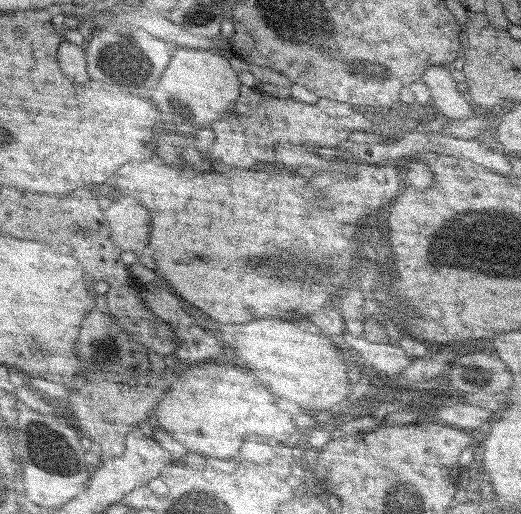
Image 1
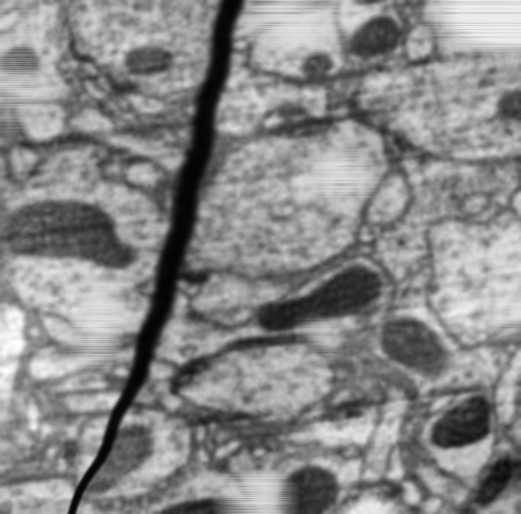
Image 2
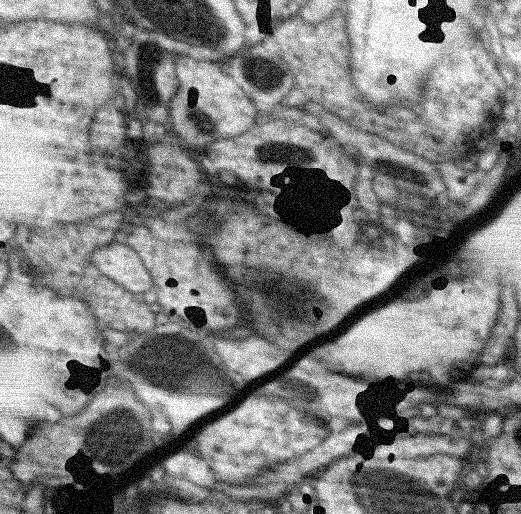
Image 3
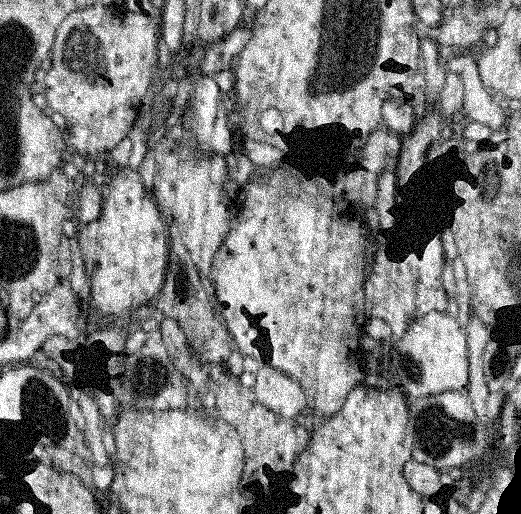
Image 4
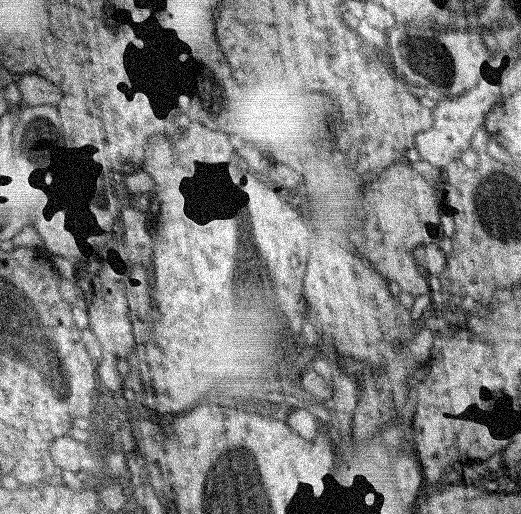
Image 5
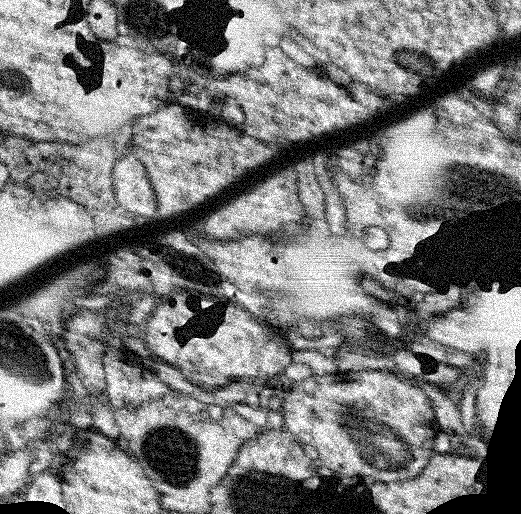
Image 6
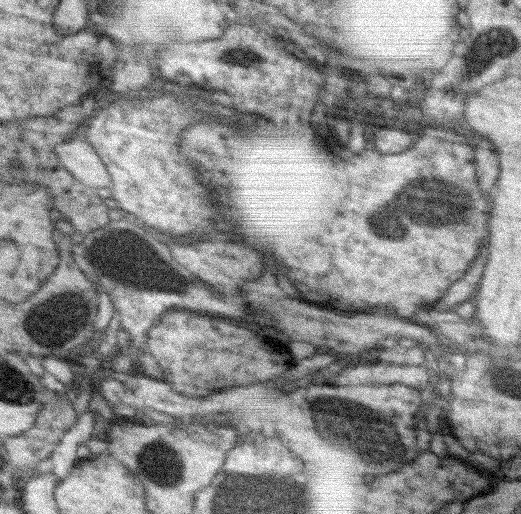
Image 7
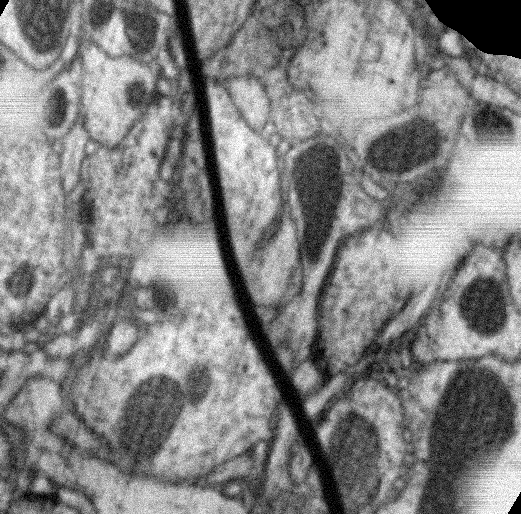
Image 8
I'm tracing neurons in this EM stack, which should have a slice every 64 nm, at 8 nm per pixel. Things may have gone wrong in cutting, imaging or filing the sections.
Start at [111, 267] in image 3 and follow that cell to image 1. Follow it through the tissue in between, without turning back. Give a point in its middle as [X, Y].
[130, 222]

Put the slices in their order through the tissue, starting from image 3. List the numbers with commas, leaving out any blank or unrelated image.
3, 7, 8, 2, 6, 4, 1, 5

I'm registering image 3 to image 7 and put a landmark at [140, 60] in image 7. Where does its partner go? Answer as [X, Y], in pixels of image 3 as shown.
[184, 165]

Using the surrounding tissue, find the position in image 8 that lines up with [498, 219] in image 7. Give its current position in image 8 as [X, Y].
[136, 471]

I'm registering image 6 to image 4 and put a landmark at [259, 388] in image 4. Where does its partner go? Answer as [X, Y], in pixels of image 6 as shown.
[139, 209]

